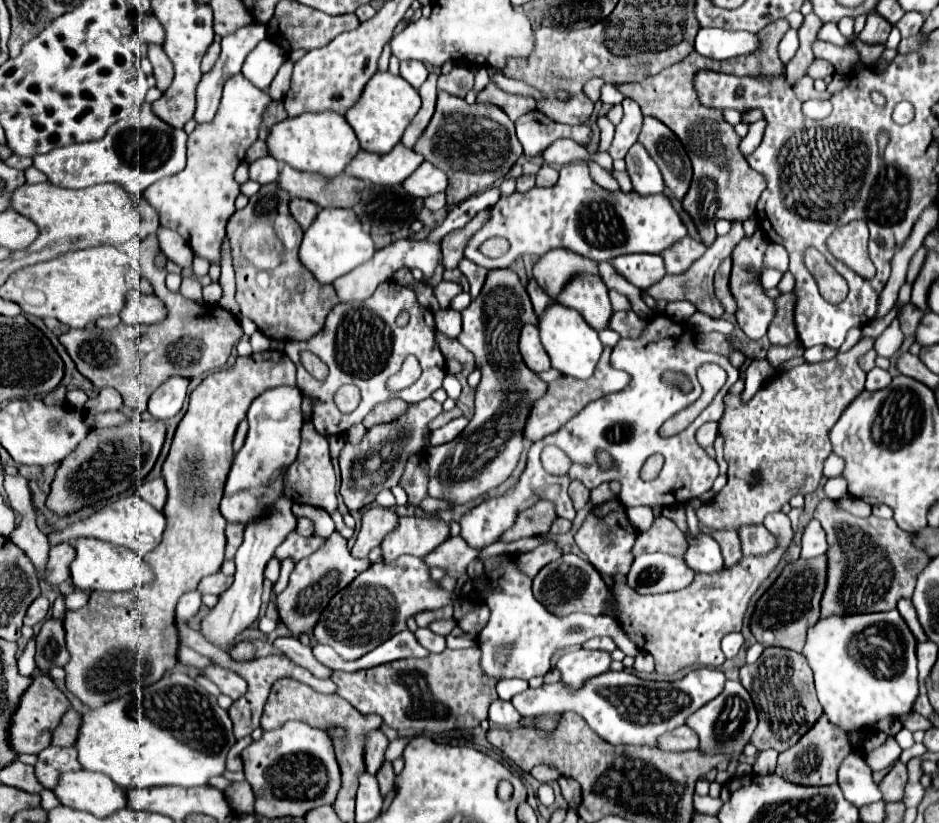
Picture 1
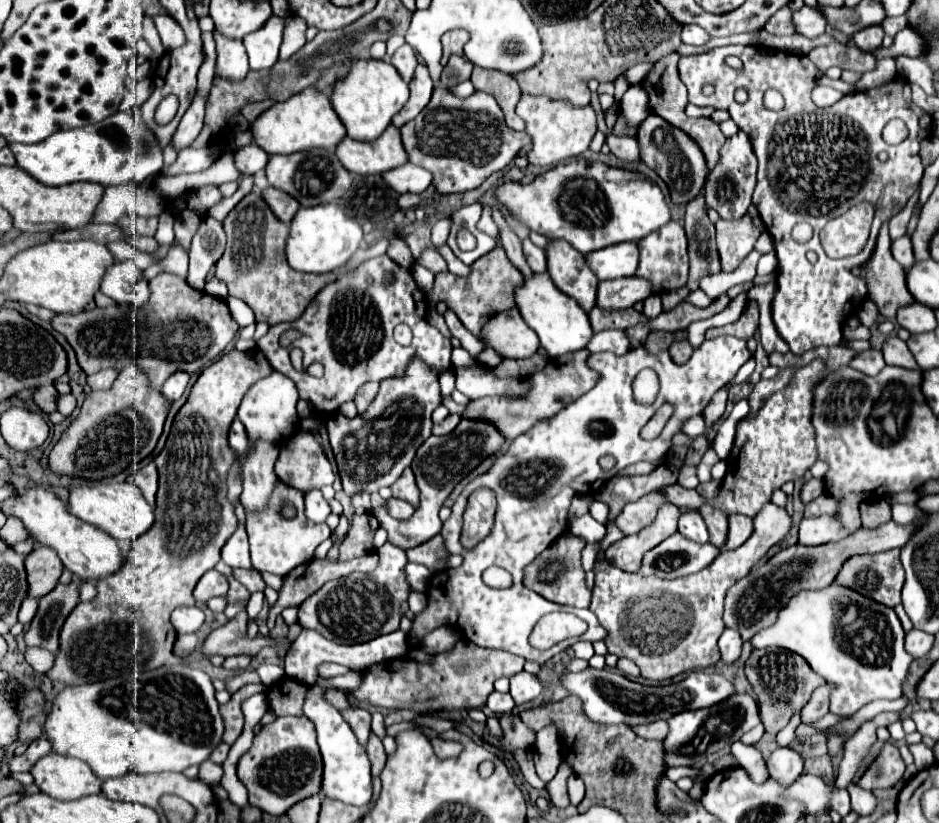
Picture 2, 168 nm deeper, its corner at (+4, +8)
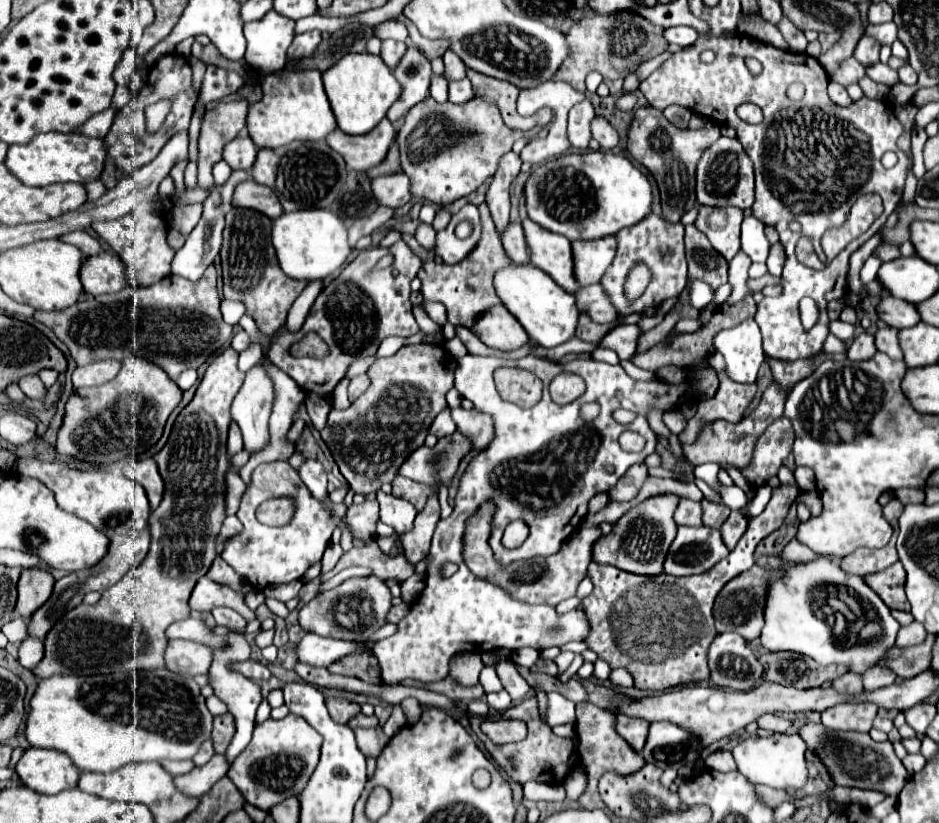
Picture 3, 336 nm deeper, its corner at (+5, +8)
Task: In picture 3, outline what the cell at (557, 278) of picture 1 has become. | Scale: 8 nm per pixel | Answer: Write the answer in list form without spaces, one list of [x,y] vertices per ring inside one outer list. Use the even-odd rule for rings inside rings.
[[[509,222],[509,226],[501,232],[501,242],[513,264],[527,264],[527,246],[521,224]]]

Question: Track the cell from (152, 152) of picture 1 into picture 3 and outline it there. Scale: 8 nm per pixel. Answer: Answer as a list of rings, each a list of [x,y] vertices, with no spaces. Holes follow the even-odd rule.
[[[45,132],[31,138],[27,144],[9,146],[5,166],[17,180],[27,186],[49,186],[55,182],[89,182],[97,180],[105,162],[101,138],[83,138],[77,132]]]

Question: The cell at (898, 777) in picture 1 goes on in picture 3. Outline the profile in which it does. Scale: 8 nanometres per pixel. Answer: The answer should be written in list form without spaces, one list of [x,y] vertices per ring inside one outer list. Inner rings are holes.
[[[807,722],[797,732],[809,750],[825,764],[827,772],[831,774],[833,784],[839,786],[853,786],[853,788],[867,788],[877,790],[887,796],[899,796],[905,782],[909,780],[909,774],[903,766],[903,762],[895,756],[891,742],[875,742],[869,734],[863,732],[841,732],[841,730],[829,730],[821,722]]]

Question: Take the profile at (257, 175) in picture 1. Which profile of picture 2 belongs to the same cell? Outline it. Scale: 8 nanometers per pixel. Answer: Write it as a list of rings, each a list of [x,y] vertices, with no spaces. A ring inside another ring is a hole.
[[[248,144],[244,148],[238,148],[236,154],[234,154],[234,160],[236,160],[236,168],[242,172],[242,174],[256,174],[256,172],[262,172],[268,164],[268,154],[256,146],[256,144]]]

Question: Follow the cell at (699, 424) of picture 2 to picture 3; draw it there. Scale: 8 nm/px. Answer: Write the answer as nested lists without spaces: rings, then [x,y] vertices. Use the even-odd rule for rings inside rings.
[[[665,412],[663,422],[669,428],[669,432],[673,432],[673,434],[681,434],[685,428],[685,418],[681,412]]]

